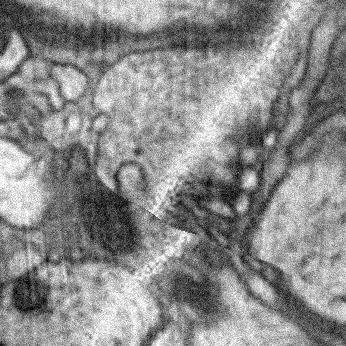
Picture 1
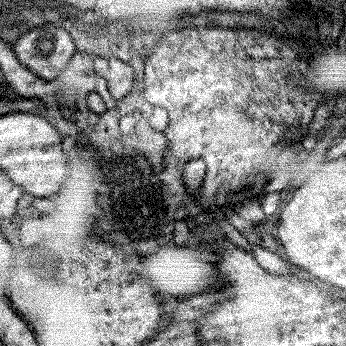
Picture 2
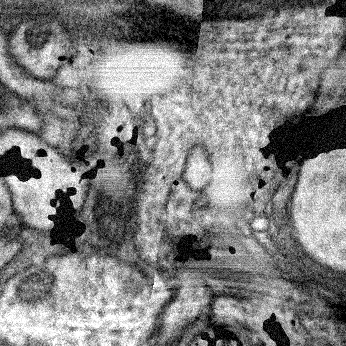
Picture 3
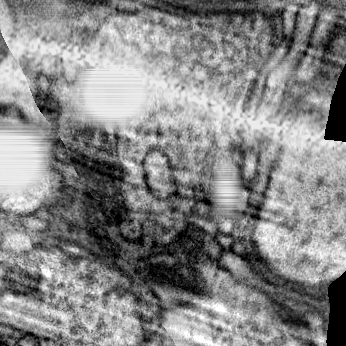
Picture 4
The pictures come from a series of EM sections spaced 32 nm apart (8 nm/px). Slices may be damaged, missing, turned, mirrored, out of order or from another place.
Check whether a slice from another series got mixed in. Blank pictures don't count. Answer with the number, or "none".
none

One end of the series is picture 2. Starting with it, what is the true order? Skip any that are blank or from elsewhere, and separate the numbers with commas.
2, 1, 4, 3

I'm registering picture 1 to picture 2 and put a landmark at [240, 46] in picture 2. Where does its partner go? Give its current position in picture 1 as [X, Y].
[206, 65]

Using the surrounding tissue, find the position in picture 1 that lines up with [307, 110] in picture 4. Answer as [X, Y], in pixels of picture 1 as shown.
[336, 127]

